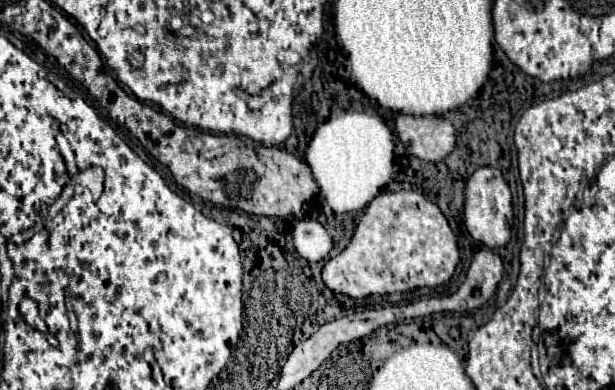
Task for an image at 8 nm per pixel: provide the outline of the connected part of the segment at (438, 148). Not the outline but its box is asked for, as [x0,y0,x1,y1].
[396,117,456,163]

